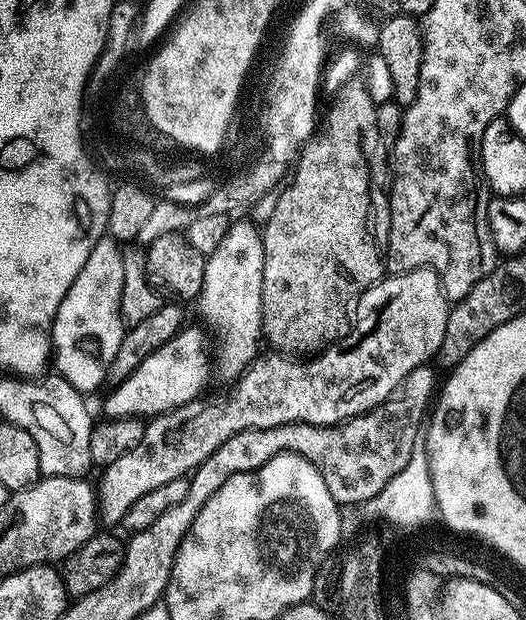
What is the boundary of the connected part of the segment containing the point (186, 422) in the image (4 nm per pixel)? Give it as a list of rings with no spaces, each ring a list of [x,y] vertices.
[[[413,269],[407,273],[397,275],[383,276],[382,280],[375,283],[371,289],[366,289],[362,293],[362,298],[356,306],[356,320],[353,322],[352,328],[341,341],[325,348],[321,353],[311,356],[309,359],[291,359],[286,355],[259,355],[255,357],[253,363],[246,368],[246,372],[238,378],[233,386],[234,391],[230,398],[223,405],[198,405],[199,403],[191,403],[182,405],[179,409],[170,409],[167,413],[159,413],[149,418],[144,435],[140,439],[140,443],[136,443],[136,447],[132,447],[132,451],[128,451],[124,455],[120,455],[120,459],[116,459],[111,465],[105,466],[101,470],[102,478],[96,481],[96,517],[99,522],[102,521],[106,525],[121,526],[124,515],[128,513],[128,507],[132,507],[132,503],[136,503],[136,499],[140,499],[140,495],[146,495],[148,491],[152,491],[155,487],[160,487],[163,483],[168,483],[172,479],[180,479],[186,477],[191,471],[197,469],[200,463],[204,463],[204,459],[208,459],[208,455],[212,455],[216,451],[216,447],[220,447],[220,443],[224,443],[224,439],[232,439],[232,435],[236,435],[240,431],[248,431],[249,429],[263,429],[264,427],[280,427],[284,423],[312,423],[313,425],[337,425],[340,421],[346,421],[350,417],[354,417],[357,413],[366,413],[372,407],[376,407],[382,401],[388,400],[392,395],[392,391],[404,378],[411,373],[416,367],[427,364],[437,354],[440,343],[444,339],[444,327],[448,323],[448,315],[451,306],[446,300],[446,293],[442,289],[440,279],[430,269]]]

